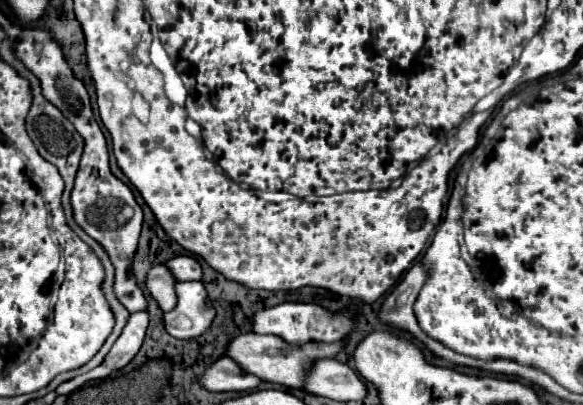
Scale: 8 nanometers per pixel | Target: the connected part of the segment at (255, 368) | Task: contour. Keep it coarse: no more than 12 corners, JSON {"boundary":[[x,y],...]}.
{"boundary":[[237,335],[225,355],[245,373],[285,387],[335,357],[335,343],[287,345],[273,335]]}

